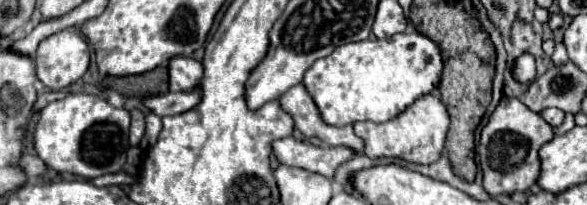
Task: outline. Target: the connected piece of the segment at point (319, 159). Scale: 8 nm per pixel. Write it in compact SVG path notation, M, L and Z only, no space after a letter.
M285 137L271 143L273 153L279 163L301 167L313 173L321 173L325 177L333 177L337 167L343 161L349 161L355 151L351 147L315 147L305 141L297 141L295 137Z

